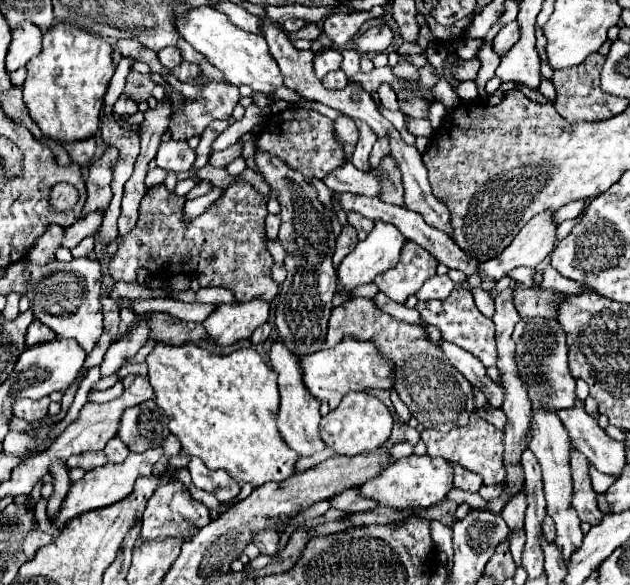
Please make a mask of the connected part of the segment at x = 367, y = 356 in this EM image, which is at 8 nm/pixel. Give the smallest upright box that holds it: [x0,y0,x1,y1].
[300,337,392,409]

